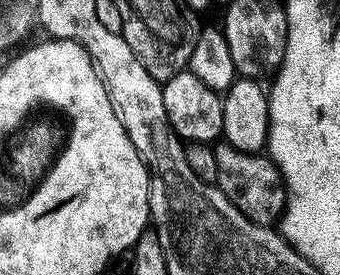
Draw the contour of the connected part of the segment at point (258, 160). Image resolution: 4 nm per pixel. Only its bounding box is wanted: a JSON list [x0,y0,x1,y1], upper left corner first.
[214,140,287,227]

